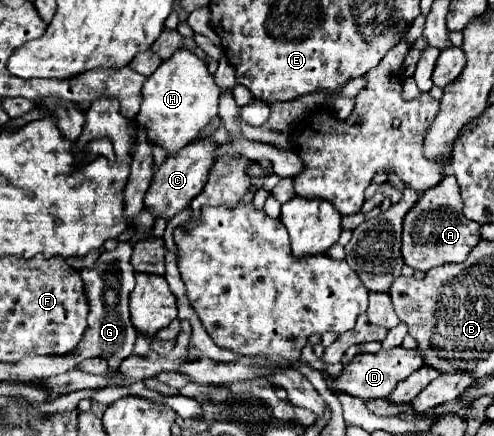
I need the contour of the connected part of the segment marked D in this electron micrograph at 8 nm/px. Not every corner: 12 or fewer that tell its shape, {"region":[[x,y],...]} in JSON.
{"region":[[420,348],[356,354],[336,390],[386,398],[424,366]]}

